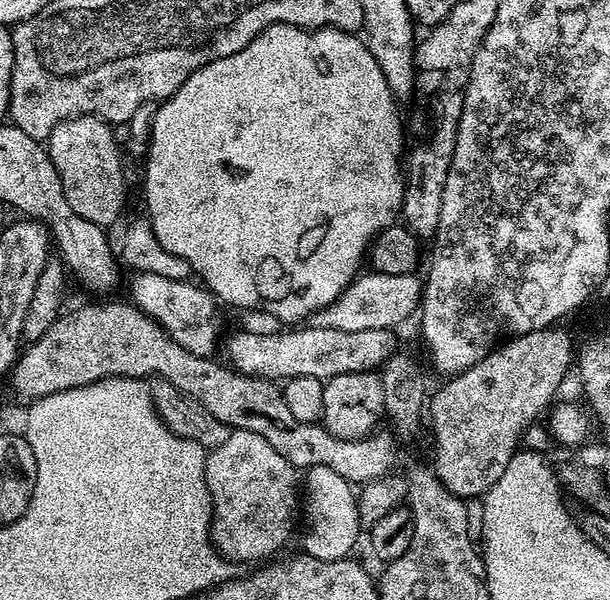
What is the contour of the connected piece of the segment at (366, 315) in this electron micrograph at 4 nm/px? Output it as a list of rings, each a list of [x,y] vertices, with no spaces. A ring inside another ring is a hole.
[[[364,271],[344,288],[342,295],[334,299],[325,309],[315,314],[318,327],[334,327],[334,331],[378,331],[395,330],[408,316],[417,312],[422,296],[422,281],[416,273],[386,275]]]

